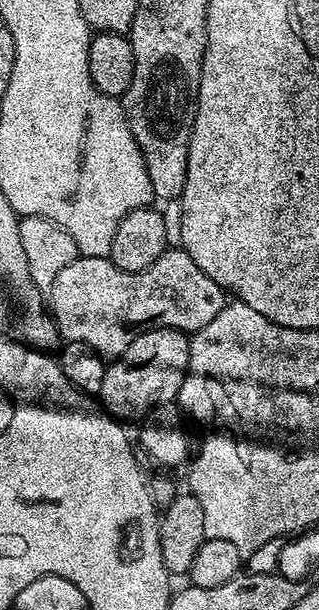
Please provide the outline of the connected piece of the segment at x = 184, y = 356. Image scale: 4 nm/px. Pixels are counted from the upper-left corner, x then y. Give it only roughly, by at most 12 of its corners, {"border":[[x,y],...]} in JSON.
{"border":[[154,328],[107,364],[98,399],[120,421],[170,404],[188,333]]}

